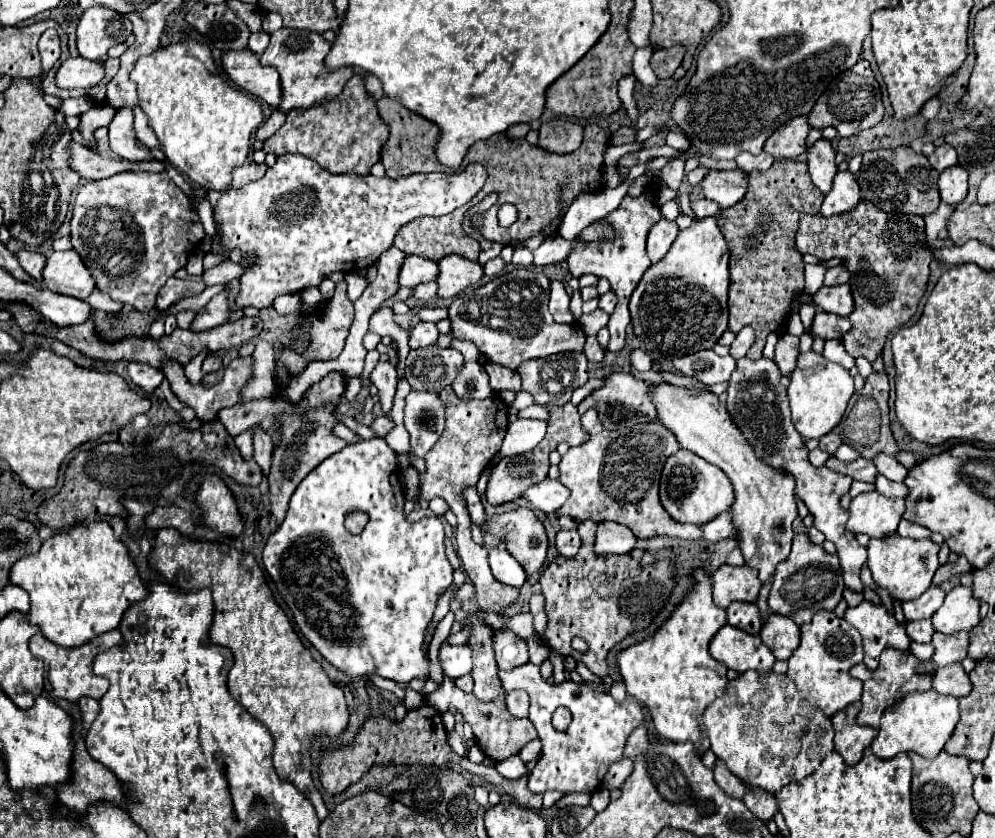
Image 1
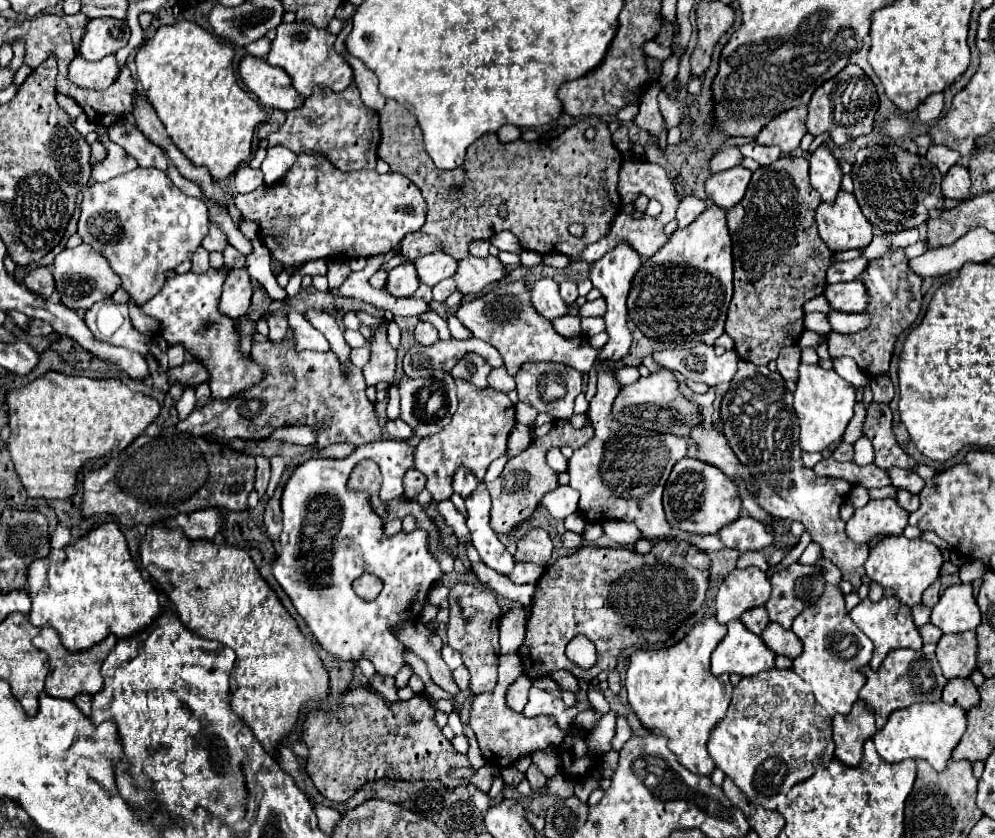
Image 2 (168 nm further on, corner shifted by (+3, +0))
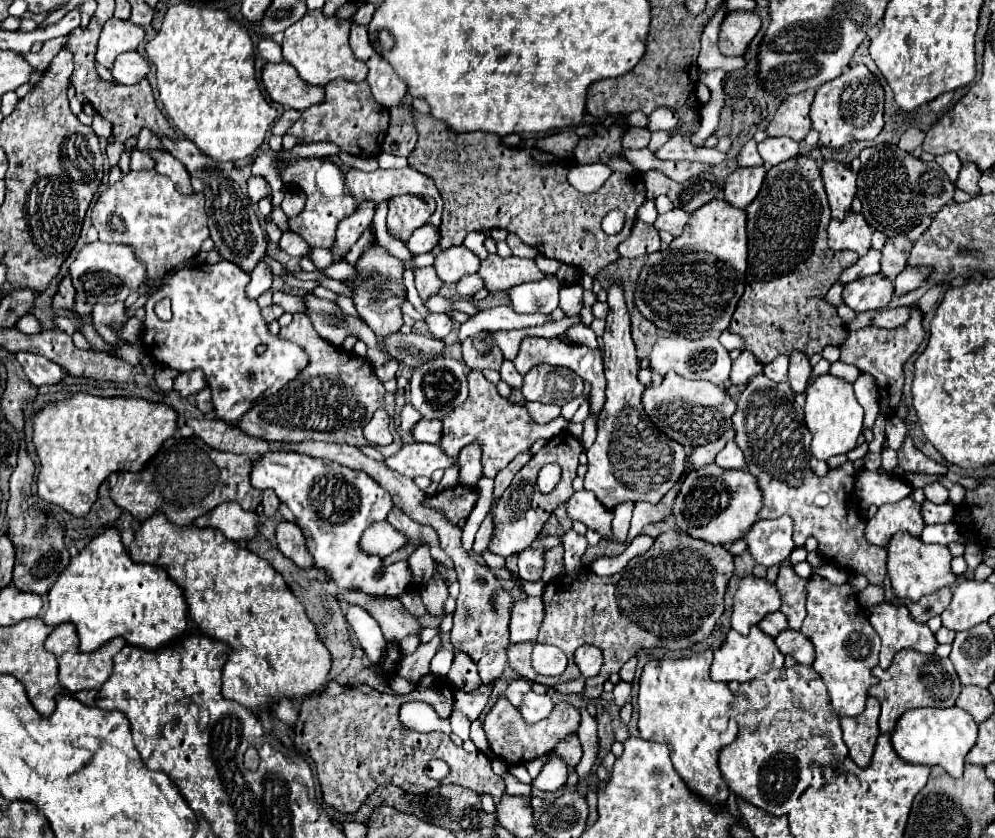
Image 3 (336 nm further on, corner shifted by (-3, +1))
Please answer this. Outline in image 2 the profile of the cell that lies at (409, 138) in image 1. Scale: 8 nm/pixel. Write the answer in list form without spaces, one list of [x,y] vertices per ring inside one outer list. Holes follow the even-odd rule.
[[[388,99],[386,107],[380,111],[382,141],[378,147],[378,157],[382,157],[392,171],[406,175],[418,185],[428,203],[426,225],[406,235],[400,243],[402,255],[408,259],[444,251],[460,261],[468,257],[470,241],[490,239],[490,235],[500,231],[512,231],[522,249],[542,255],[564,253],[570,261],[580,261],[580,251],[584,251],[588,243],[596,243],[596,239],[608,235],[612,219],[616,211],[620,211],[618,171],[622,153],[614,147],[606,121],[598,117],[582,119],[560,137],[532,143],[524,139],[500,143],[496,133],[490,133],[468,147],[462,167],[442,171],[432,163],[422,145],[410,143],[410,117],[406,107]],[[588,127],[596,129],[594,141],[584,139]],[[500,205],[506,205],[508,217],[500,217]],[[570,223],[586,225],[586,235],[582,239],[572,237],[568,233]]]

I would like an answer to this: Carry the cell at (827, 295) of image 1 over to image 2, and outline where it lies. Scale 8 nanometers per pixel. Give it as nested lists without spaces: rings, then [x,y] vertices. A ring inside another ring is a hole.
[[[862,279],[828,285],[824,291],[824,297],[830,301],[834,311],[862,313],[868,307],[868,291]]]

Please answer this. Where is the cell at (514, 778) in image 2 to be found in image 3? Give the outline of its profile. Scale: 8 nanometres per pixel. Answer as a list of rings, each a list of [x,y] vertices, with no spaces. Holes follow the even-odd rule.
[[[550,754],[542,772],[532,780],[532,788],[544,790],[544,792],[554,792],[566,784],[566,778],[568,778],[566,762],[560,756]]]

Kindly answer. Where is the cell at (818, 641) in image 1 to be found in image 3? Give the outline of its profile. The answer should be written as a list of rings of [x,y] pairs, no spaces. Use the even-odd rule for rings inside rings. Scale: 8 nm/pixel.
[[[812,576],[808,582],[808,600],[806,600],[806,618],[800,632],[810,638],[816,650],[812,668],[822,676],[830,704],[840,716],[860,716],[868,696],[868,688],[878,682],[872,676],[872,668],[878,664],[880,638],[870,626],[864,608],[856,602],[856,592],[850,584],[836,586],[822,576]]]

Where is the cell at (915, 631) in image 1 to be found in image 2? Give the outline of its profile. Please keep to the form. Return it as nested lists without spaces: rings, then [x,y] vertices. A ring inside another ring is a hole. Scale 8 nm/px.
[[[928,623],[928,625],[920,627],[920,635],[922,635],[924,643],[938,643],[942,637],[942,631],[938,627],[934,627],[932,623]]]

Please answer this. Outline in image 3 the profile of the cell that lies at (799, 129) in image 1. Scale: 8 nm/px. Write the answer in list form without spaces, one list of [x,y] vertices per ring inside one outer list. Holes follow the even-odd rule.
[[[806,90],[794,98],[788,98],[780,104],[774,118],[766,126],[768,136],[788,136],[796,142],[802,142],[806,134],[812,130],[812,120],[808,116],[814,100],[814,90]]]

